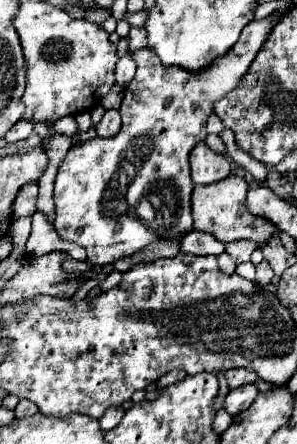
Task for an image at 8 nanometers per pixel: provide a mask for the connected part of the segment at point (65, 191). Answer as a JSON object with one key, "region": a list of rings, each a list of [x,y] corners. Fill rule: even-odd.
{"region":[[[271,18],[249,22],[241,32],[239,42],[219,62],[215,62],[215,66],[207,66],[203,74],[187,74],[187,70],[179,70],[179,66],[165,68],[161,66],[159,58],[155,58],[155,54],[151,54],[151,50],[147,48],[131,52],[131,58],[137,64],[137,74],[129,82],[123,94],[123,102],[119,108],[121,118],[123,118],[121,130],[111,138],[97,136],[97,138],[73,144],[63,164],[59,166],[59,172],[55,178],[55,230],[57,234],[63,240],[83,246],[87,252],[87,260],[91,264],[105,266],[105,264],[115,262],[121,256],[129,256],[145,248],[147,244],[159,238],[181,238],[183,234],[191,232],[193,220],[191,220],[189,198],[191,198],[193,182],[189,174],[189,152],[195,144],[199,144],[207,136],[205,124],[207,124],[209,114],[213,112],[213,104],[219,98],[227,96],[239,84],[239,80],[249,70],[253,58],[257,56],[259,48],[267,40],[273,26],[275,22]],[[153,194],[161,194],[161,202],[163,202],[161,210],[153,206],[153,212],[147,216],[135,214],[137,206],[149,200]]]}

